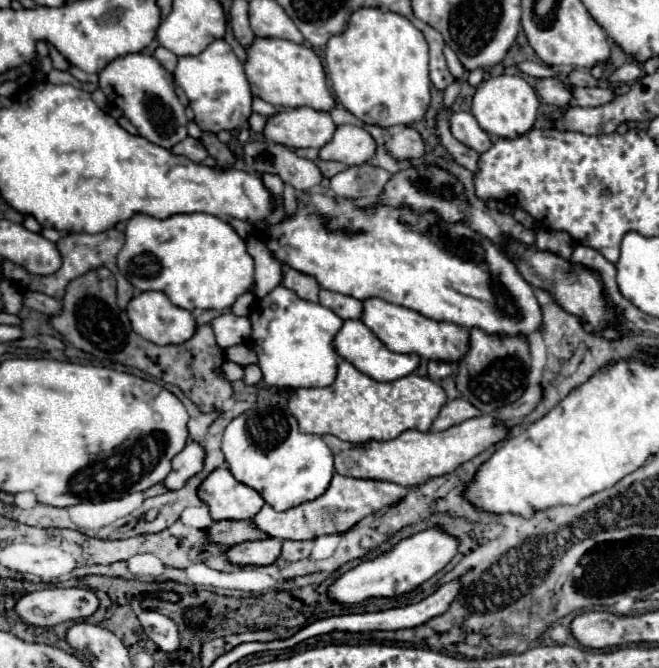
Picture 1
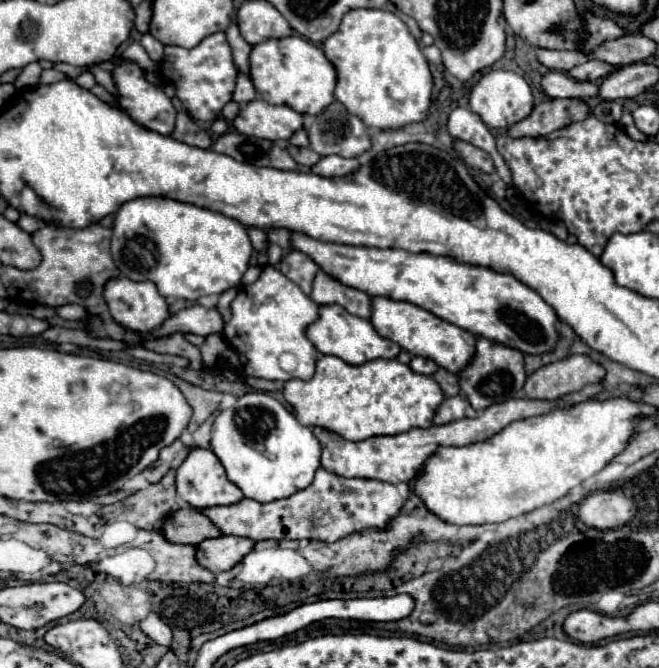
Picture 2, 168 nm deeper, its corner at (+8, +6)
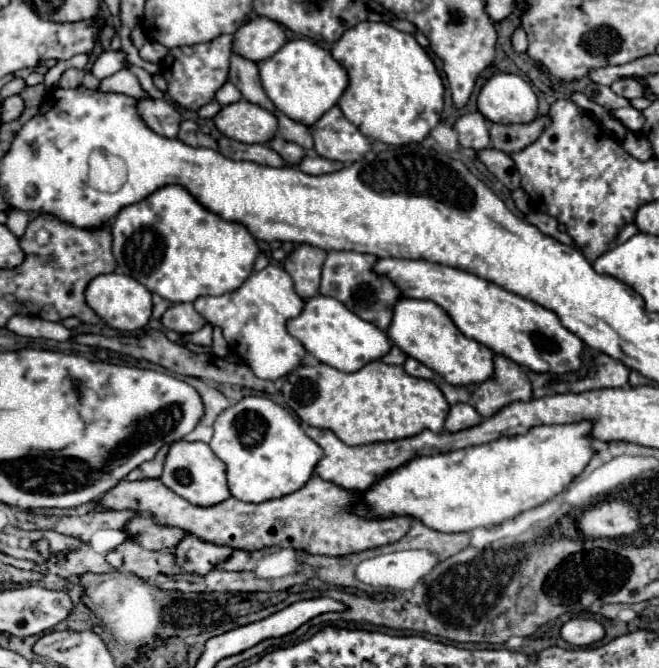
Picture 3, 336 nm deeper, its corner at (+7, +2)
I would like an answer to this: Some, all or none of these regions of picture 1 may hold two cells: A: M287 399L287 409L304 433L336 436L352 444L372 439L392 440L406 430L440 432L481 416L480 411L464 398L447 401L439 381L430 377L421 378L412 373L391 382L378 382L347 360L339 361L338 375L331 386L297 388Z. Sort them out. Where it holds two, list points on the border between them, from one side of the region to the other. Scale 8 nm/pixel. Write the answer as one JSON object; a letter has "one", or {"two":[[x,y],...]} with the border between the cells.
{"A":{"two":[[446,400],[433,420],[430,427],[431,430]]}}

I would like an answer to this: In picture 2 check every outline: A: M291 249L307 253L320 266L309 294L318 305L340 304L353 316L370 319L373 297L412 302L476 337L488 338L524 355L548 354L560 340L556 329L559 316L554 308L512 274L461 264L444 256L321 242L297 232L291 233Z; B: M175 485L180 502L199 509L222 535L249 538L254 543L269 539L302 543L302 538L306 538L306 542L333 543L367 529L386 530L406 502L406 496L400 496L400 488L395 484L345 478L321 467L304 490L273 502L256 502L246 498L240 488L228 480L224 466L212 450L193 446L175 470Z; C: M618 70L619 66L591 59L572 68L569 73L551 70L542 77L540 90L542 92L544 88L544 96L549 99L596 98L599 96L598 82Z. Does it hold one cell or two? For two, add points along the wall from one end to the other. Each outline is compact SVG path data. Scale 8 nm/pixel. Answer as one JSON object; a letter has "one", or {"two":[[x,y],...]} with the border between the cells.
{"A":{"two":[[320,269],[329,272],[343,283],[366,291],[372,297]]},"B":{"two":[[245,497],[240,501],[227,505],[211,505],[199,509]]},"C":{"two":[[568,75],[576,79],[597,82]]}}

